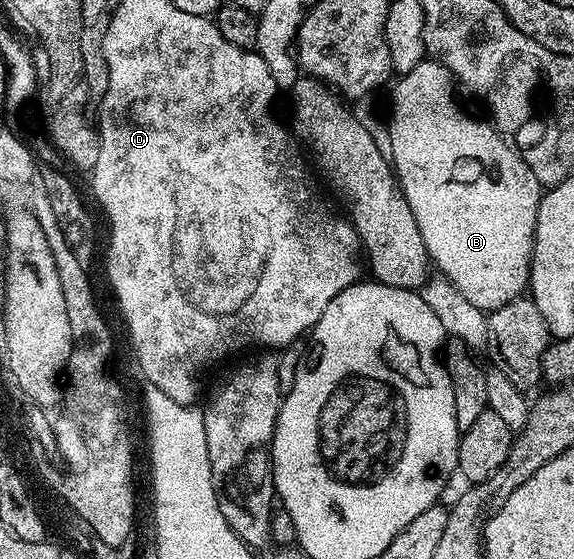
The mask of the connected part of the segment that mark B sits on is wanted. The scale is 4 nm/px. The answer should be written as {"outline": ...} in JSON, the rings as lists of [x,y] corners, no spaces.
{"outline":[[[426,60],[415,64],[415,68],[411,68],[411,72],[400,75],[396,80],[397,83],[395,83],[396,81],[392,83],[392,86],[394,85],[393,107],[390,108],[389,120],[387,119],[387,127],[391,136],[391,166],[395,171],[399,189],[415,216],[415,224],[419,224],[419,232],[423,236],[423,244],[429,253],[430,263],[436,269],[438,266],[441,269],[438,270],[440,277],[446,278],[451,284],[455,284],[455,288],[459,288],[459,292],[463,292],[463,296],[467,296],[467,300],[471,300],[471,304],[475,304],[475,308],[486,312],[503,308],[503,304],[522,297],[526,293],[529,284],[529,263],[533,260],[533,237],[535,236],[535,224],[537,223],[537,209],[541,203],[543,193],[541,182],[535,180],[535,172],[531,172],[531,168],[525,163],[524,157],[518,151],[516,154],[501,139],[504,137],[488,121],[485,121],[486,123],[476,122],[475,119],[468,118],[461,111],[461,106],[457,103],[456,96],[453,95],[455,79],[449,73],[447,67],[441,65],[440,62]]]}

